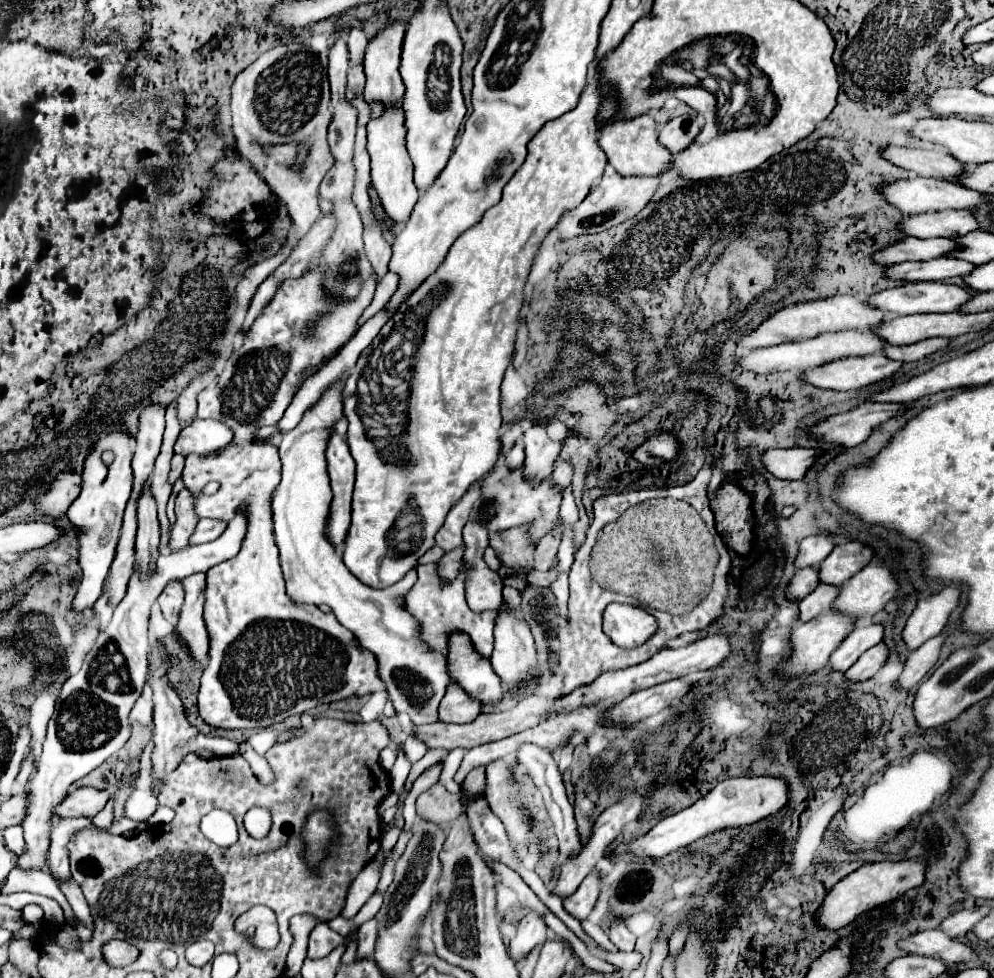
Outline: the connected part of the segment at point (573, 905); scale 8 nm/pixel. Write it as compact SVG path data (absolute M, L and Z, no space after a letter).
M592 871L586 875L586 879L582 881L582 885L578 887L578 891L574 895L570 895L566 901L564 901L564 909L578 921L584 921L592 909L594 909L594 903L598 899L598 889L600 885L600 873L598 871Z

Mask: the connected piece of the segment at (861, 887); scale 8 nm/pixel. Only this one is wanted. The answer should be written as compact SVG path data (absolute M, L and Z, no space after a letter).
M882 861L872 865L862 865L860 869L846 875L842 881L838 881L824 897L822 905L816 911L816 923L826 931L836 931L852 921L856 921L862 913L868 913L876 907L882 907L886 903L892 903L900 899L906 891L920 887L924 883L924 869L926 863L914 863L914 861Z

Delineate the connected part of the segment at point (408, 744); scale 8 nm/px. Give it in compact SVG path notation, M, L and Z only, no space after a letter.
M410 735L410 737L404 741L404 755L406 755L406 759L408 759L410 763L416 763L418 759L422 759L424 753L426 753L426 745L424 745L420 739L416 739L416 737Z

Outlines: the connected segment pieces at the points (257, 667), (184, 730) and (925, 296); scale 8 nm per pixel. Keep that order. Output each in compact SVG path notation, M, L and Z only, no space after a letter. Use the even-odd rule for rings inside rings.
M312 271L306 277L284 281L264 309L264 313L254 321L252 329L246 333L242 347L230 357L224 367L220 379L222 383L214 391L202 391L198 395L198 417L200 419L218 419L224 421L234 431L234 439L230 445L206 453L192 455L186 461L184 483L196 495L196 513L198 517L212 517L230 521L240 507L240 503L248 503L248 533L242 543L240 553L224 561L208 571L206 577L206 609L204 619L210 633L210 665L206 667L200 693L198 693L198 709L202 719L212 727L224 729L264 729L270 725L282 723L290 715L302 715L322 703L332 703L346 699L350 695L366 695L384 691L384 683L378 679L378 663L376 657L366 651L358 639L342 625L332 613L322 613L316 605L302 605L288 597L284 587L284 577L278 561L278 547L274 543L272 533L272 509L270 499L280 481L280 459L278 449L270 441L262 441L256 437L256 429L262 425L276 425L282 419L286 407L290 405L302 373L306 367L318 365L336 353L356 329L356 321L362 311L370 305L376 283L376 275L372 275L358 295L358 299L348 303L330 303L324 299L324 291L320 285L320 271ZM308 329L310 337L304 335ZM208 481L218 481L222 491L218 495L206 497L202 495L202 487Z
M154 641L152 643L152 649L150 649L150 659L152 657L158 657L162 661L160 667L154 667L152 669L152 677L150 677L150 687L154 691L154 697L152 697L152 703L154 703L154 749L152 749L152 777L154 781L160 781L166 773L174 771L182 757L186 757L188 753L196 753L198 749L210 749L214 751L216 755L234 755L238 753L238 743L230 741L230 739L222 739L222 737L206 737L202 733L198 733L196 727L190 725L190 721L186 719L186 711L184 711L184 705L178 697L178 693L170 687L170 683L166 681L166 675L170 671L170 659L168 659L168 653L166 653L166 647L164 643L160 641Z
M934 281L904 283L866 297L870 307L882 309L886 315L914 315L914 313L950 313L970 299L970 291Z

